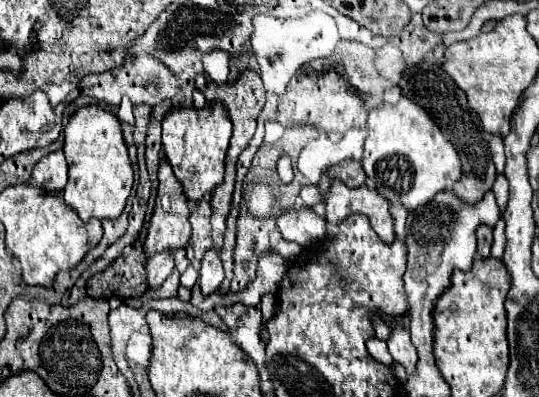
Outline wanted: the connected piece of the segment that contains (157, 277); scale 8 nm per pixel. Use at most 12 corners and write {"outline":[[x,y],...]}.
{"outline":[[173,251],[147,261],[149,287],[159,287],[175,269]]}

